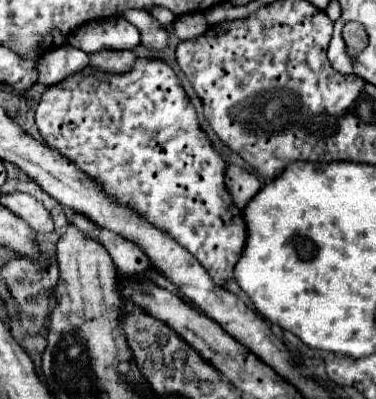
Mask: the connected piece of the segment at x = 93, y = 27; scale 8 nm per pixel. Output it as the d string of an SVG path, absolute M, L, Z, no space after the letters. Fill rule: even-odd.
M119 16L87 22L71 34L67 42L87 54L103 50L133 50L139 44L139 32L131 22Z

